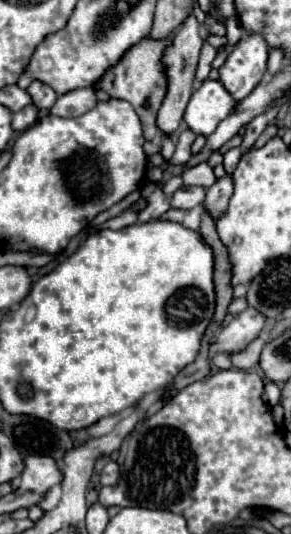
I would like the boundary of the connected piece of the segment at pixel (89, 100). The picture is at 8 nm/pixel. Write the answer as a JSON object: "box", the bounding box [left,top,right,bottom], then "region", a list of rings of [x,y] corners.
{"box":[51,88,97,118],"region":[[[79,88],[73,92],[67,92],[57,98],[55,106],[51,108],[51,114],[71,118],[71,116],[81,116],[89,112],[97,104],[97,92],[95,88]]]}

